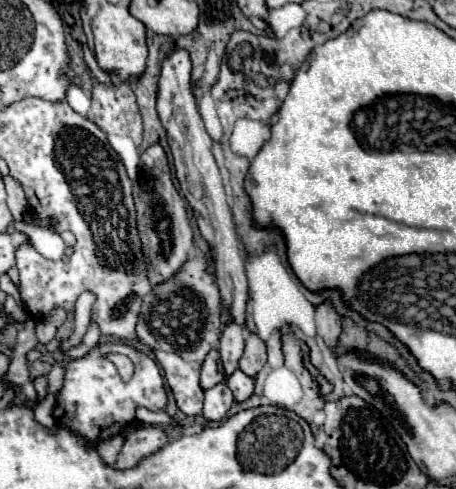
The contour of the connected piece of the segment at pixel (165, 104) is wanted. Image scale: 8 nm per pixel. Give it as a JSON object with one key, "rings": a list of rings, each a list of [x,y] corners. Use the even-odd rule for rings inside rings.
{"rings":[[[176,50],[168,58],[164,58],[160,78],[158,78],[156,110],[166,130],[170,150],[172,150],[180,194],[188,202],[196,218],[200,236],[206,240],[210,248],[210,258],[214,262],[214,278],[220,290],[222,308],[230,314],[232,322],[244,326],[246,304],[248,304],[248,282],[246,282],[246,272],[244,272],[244,258],[240,254],[240,240],[234,232],[234,222],[232,222],[232,214],[226,202],[222,176],[220,176],[218,164],[212,154],[212,138],[206,132],[204,120],[196,106],[196,98],[194,98],[192,84],[190,84],[190,74],[192,74],[192,62],[186,50]]]}

